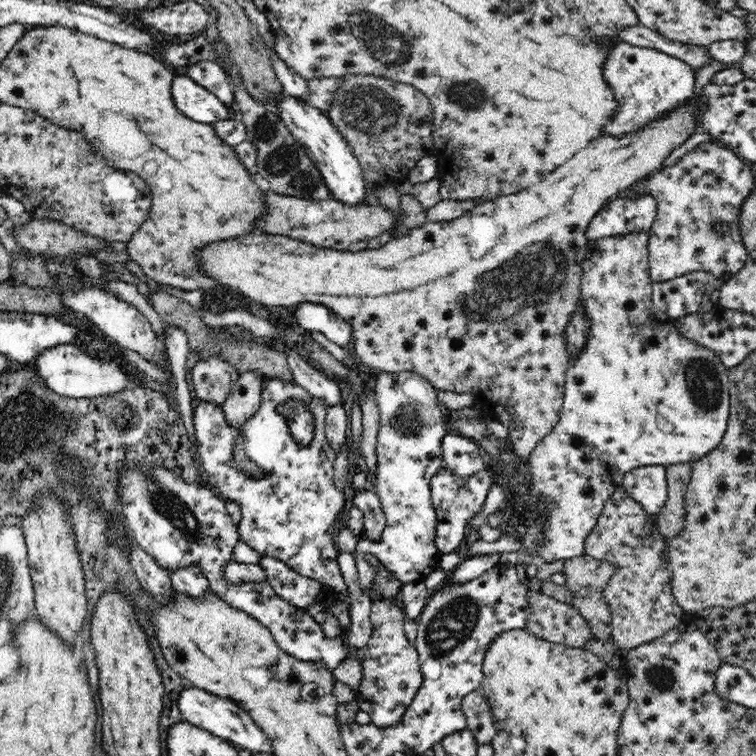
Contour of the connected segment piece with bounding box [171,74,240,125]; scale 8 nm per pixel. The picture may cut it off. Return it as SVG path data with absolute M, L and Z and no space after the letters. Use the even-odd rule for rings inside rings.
M175 74L172 80L172 98L174 104L186 117L196 122L214 124L214 122L239 118L232 106L194 82L187 74Z

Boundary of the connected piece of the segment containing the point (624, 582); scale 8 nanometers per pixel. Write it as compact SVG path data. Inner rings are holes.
M619 488L605 502L602 514L598 518L596 527L588 534L584 542L584 552L597 559L614 562L616 573L610 578L603 590L608 606L612 614L611 640L621 649L630 650L646 642L652 642L660 636L668 633L674 626L682 623L685 611L675 601L671 591L671 573L668 559L666 559L667 539L657 532L657 519L645 514L645 510L633 498L625 494L624 489Z

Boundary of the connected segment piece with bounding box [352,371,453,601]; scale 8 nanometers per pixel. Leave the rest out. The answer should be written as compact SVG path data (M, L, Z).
M410 371L380 372L374 380L374 396L380 410L378 420L378 436L376 436L376 482L372 484L374 491L382 502L382 510L385 514L385 527L381 537L376 541L359 538L353 553L357 566L357 573L361 588L369 597L380 600L380 596L373 590L372 583L375 570L371 565L371 559L378 560L396 580L403 585L408 583L425 582L425 578L432 572L439 570L442 553L436 547L436 526L438 517L433 502L431 501L431 479L440 474L445 466L442 456L442 442L453 431L451 422L447 422L440 410L439 394L437 388L432 386L423 377Z

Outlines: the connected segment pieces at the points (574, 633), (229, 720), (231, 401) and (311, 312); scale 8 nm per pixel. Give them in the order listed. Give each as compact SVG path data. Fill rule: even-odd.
M540 590L527 592L528 624L525 630L554 644L583 648L594 637L590 625L572 604L562 603Z
M190 686L178 696L178 709L185 722L207 730L214 736L228 741L236 748L250 750L252 753L273 754L271 741L266 733L252 720L252 717L228 698L220 698L205 690Z
M246 372L232 385L232 390L223 404L224 417L230 425L242 426L263 404L262 388L267 376L263 372Z
M302 302L294 308L295 328L307 334L321 332L326 338L344 348L353 340L352 327L341 316L320 304Z

